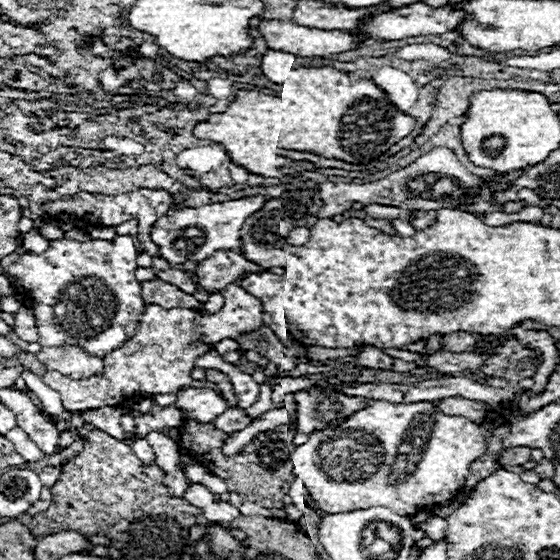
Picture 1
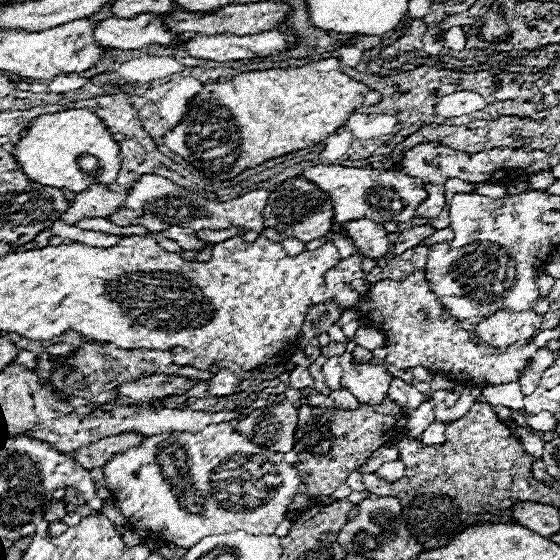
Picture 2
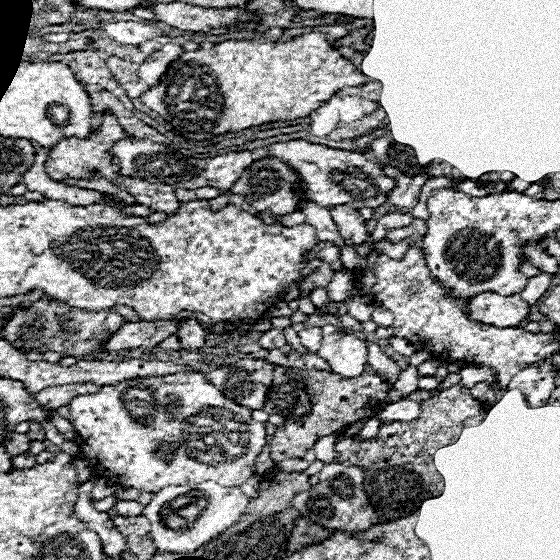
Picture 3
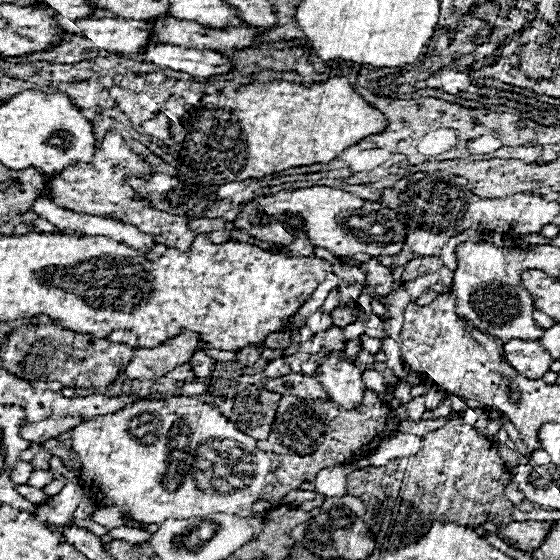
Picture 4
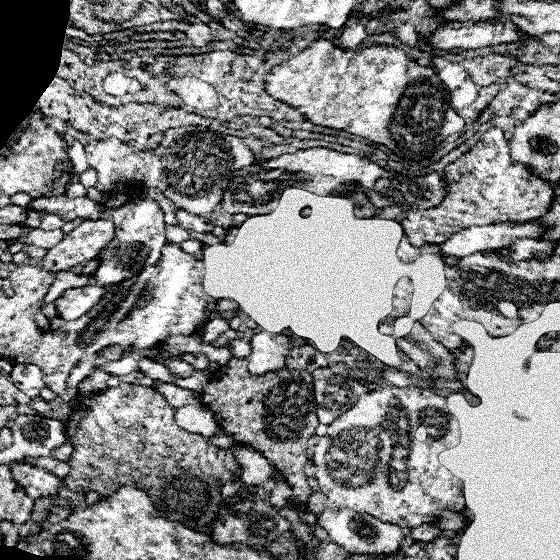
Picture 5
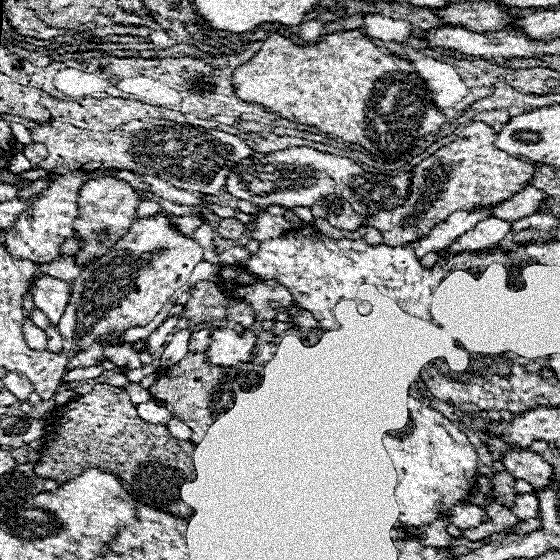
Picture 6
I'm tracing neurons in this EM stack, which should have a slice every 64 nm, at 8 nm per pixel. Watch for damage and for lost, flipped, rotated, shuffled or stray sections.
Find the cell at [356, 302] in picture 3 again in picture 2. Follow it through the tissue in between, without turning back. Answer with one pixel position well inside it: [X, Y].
[371, 340]

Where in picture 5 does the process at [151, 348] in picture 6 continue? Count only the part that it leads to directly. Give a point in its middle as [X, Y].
[216, 328]

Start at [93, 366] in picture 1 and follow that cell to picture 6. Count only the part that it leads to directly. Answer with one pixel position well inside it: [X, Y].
[52, 296]

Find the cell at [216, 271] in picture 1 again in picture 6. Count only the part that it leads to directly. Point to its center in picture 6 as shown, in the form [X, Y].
[230, 229]

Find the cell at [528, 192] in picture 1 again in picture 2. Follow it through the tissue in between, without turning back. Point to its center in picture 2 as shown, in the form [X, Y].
[97, 203]

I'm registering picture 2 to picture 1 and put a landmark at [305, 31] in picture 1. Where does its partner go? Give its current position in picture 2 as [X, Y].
[268, 35]

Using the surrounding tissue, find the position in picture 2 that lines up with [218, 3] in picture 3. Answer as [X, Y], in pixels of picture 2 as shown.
[226, 32]

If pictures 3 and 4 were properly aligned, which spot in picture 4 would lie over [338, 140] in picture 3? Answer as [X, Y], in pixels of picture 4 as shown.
[363, 188]

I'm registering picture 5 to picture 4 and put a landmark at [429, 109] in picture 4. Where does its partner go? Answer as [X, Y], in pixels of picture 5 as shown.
[218, 64]

